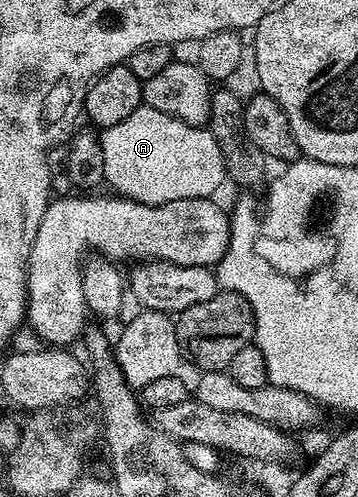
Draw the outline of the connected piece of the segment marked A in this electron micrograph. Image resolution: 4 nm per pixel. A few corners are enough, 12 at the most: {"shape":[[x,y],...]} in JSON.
{"shape":[[149,105],[99,134],[105,182],[159,206],[228,181],[210,129]]}

